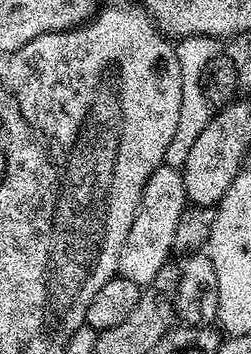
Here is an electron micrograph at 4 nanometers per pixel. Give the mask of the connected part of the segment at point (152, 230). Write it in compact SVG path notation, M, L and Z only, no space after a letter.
M161 166L145 182L143 202L129 230L129 238L121 250L118 275L129 282L145 286L157 278L162 268L168 267L170 256L173 256L174 234L181 221L182 212L189 207L182 171L178 168Z

